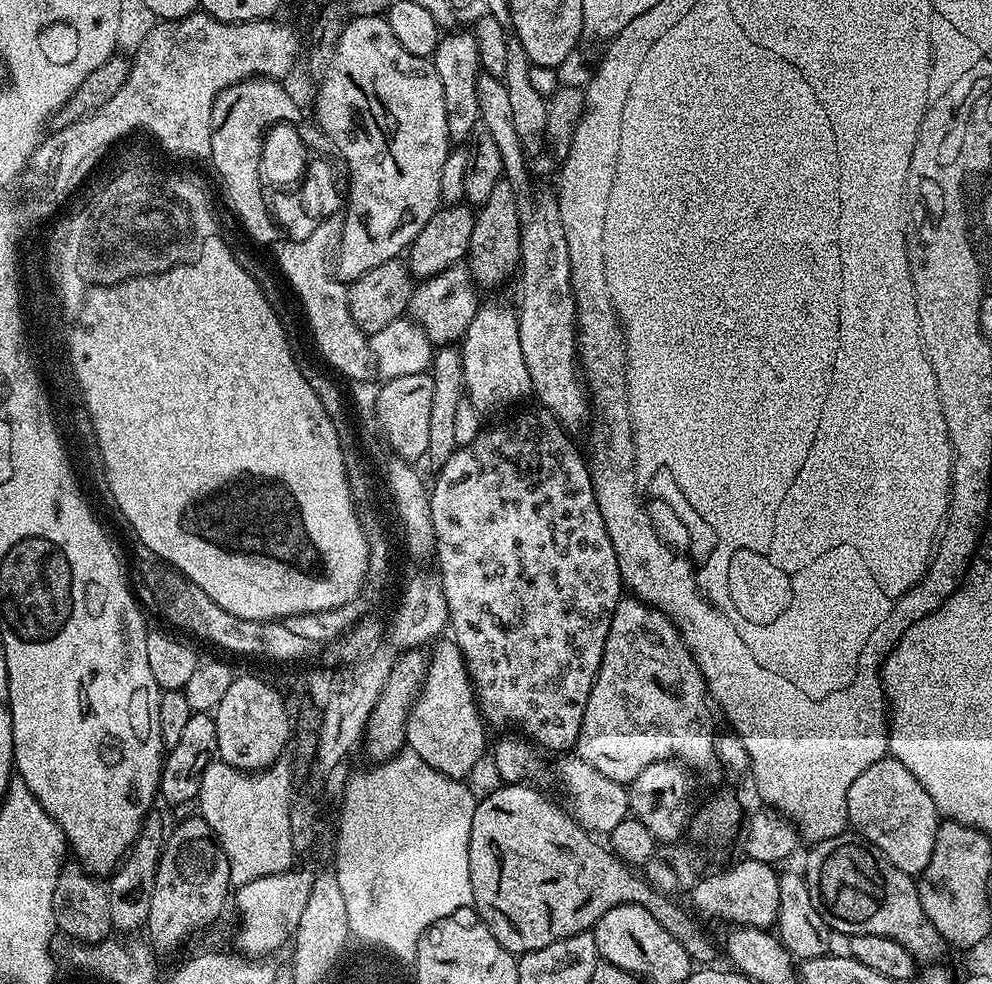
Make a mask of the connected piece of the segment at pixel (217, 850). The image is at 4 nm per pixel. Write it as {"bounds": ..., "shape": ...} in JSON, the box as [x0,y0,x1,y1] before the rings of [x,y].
{"bounds":[146,818,233,953],"shape":[[[203,818],[184,820],[176,829],[167,833],[164,841],[164,853],[160,856],[160,865],[154,878],[154,898],[150,898],[150,914],[146,925],[147,939],[157,953],[176,952],[199,928],[212,924],[220,916],[224,903],[229,903],[230,889],[233,887],[230,878],[230,862],[222,846],[212,835],[210,826]]]}

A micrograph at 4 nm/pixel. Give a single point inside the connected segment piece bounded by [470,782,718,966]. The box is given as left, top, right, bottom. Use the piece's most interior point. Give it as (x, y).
(537, 876)

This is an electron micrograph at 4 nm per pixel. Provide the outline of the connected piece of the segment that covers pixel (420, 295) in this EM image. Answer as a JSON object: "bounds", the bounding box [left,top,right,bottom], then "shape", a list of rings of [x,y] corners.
{"bounds":[410,263,478,346],"shape":[[[463,263],[455,264],[452,268],[448,268],[442,274],[431,276],[428,280],[417,283],[412,294],[412,303],[410,305],[410,316],[418,325],[421,332],[427,336],[429,342],[433,346],[452,346],[460,342],[467,332],[467,328],[471,324],[478,309],[478,301],[476,302],[476,292],[478,293],[478,285],[472,279],[472,271]]]}

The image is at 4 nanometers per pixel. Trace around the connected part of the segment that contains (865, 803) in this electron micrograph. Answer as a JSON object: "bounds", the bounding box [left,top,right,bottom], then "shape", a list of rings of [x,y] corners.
{"bounds":[848,758,938,878],"shape":[[[885,758],[854,778],[854,786],[850,786],[848,795],[848,818],[851,827],[882,850],[898,870],[913,878],[926,870],[926,862],[930,862],[934,850],[938,813],[934,798],[926,794],[922,782],[918,782],[902,762]]]}

